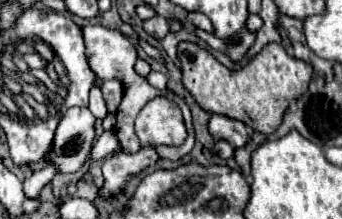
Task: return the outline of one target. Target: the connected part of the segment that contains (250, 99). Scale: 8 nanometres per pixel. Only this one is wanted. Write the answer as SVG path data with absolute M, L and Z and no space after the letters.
M186 41L178 43L178 59L182 83L202 109L238 119L260 133L272 133L282 123L288 103L306 91L314 73L308 63L290 57L278 43L268 43L240 71L228 71L206 49Z

